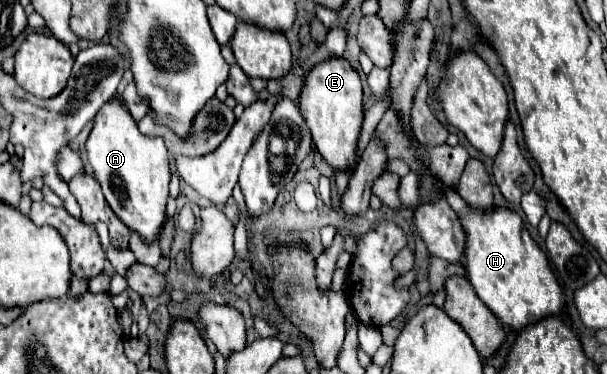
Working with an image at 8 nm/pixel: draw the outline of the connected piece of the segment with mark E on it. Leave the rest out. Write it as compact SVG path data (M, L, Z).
M332 56L326 62L316 64L304 78L298 108L300 114L306 118L312 130L312 140L328 166L332 166L334 170L352 166L356 162L356 144L364 120L362 86L358 72L340 56Z

